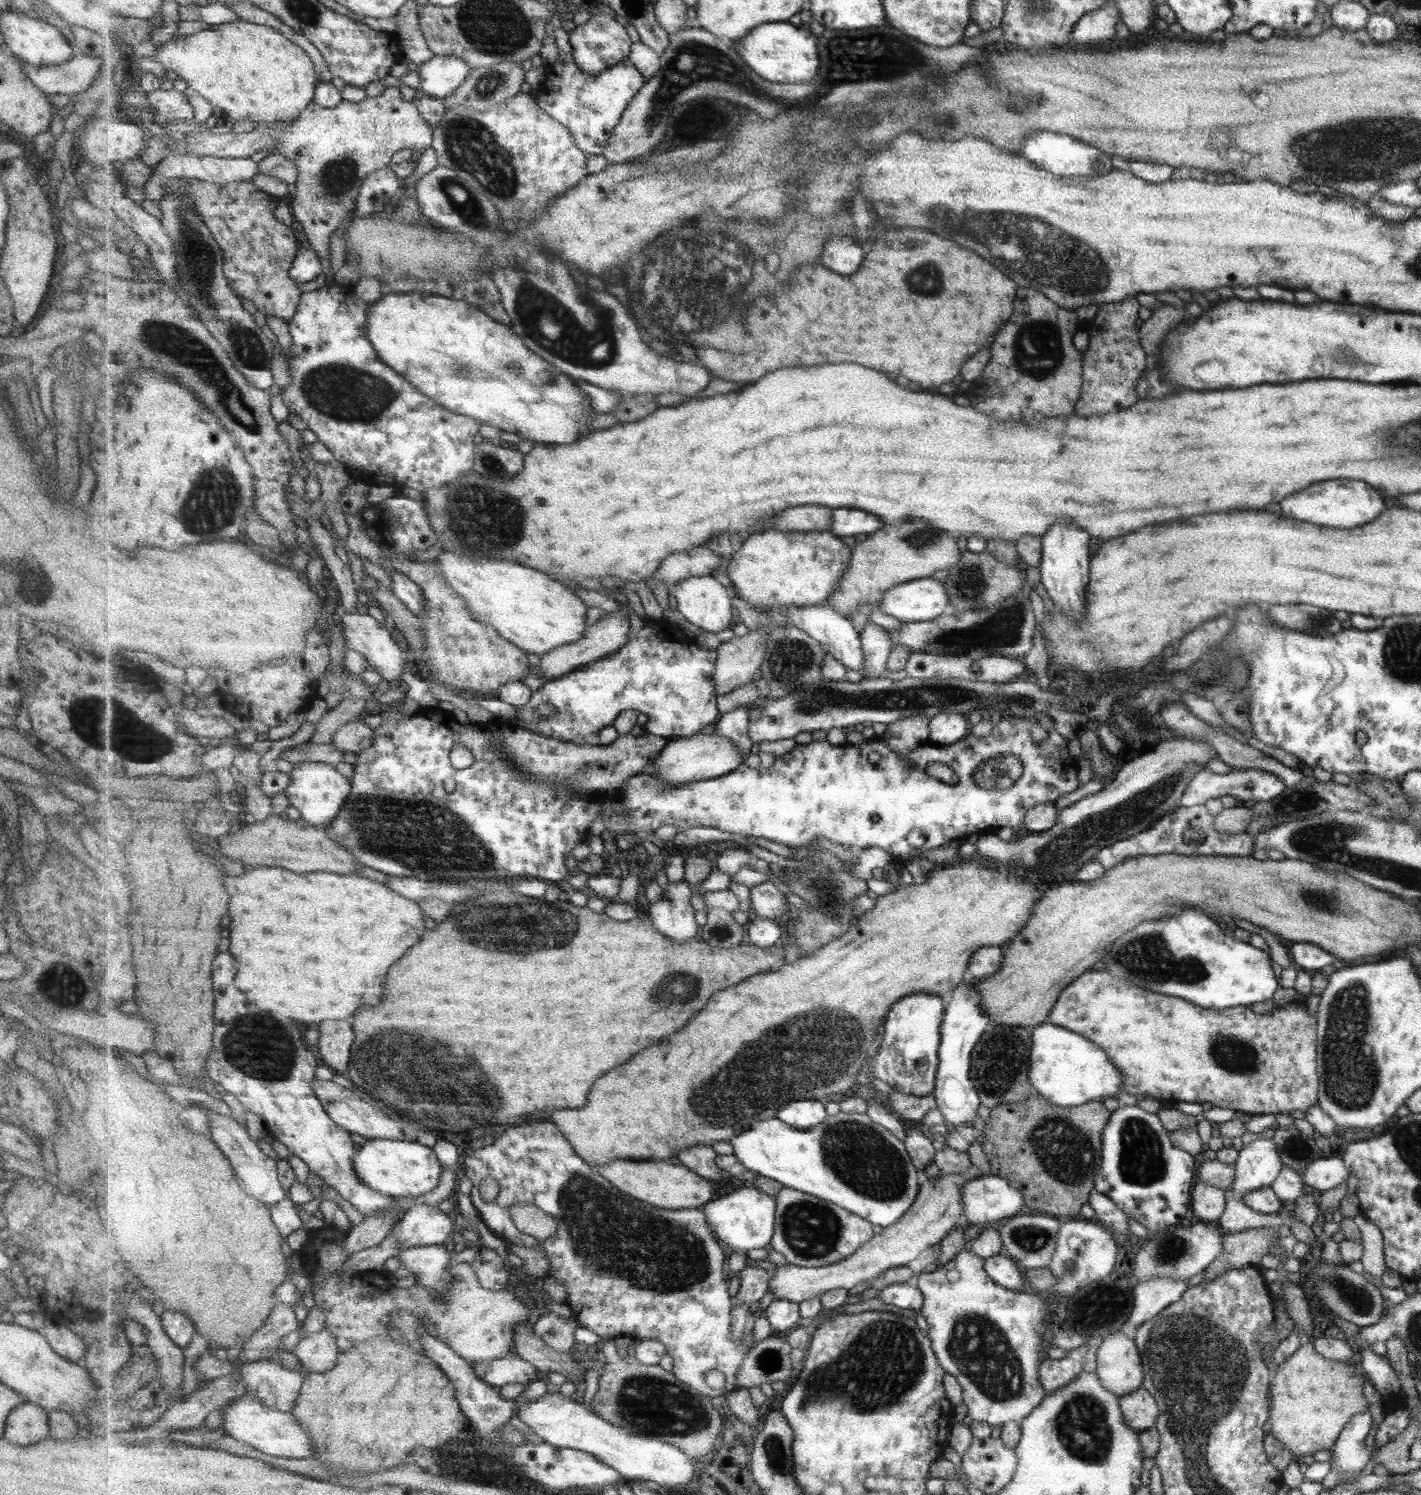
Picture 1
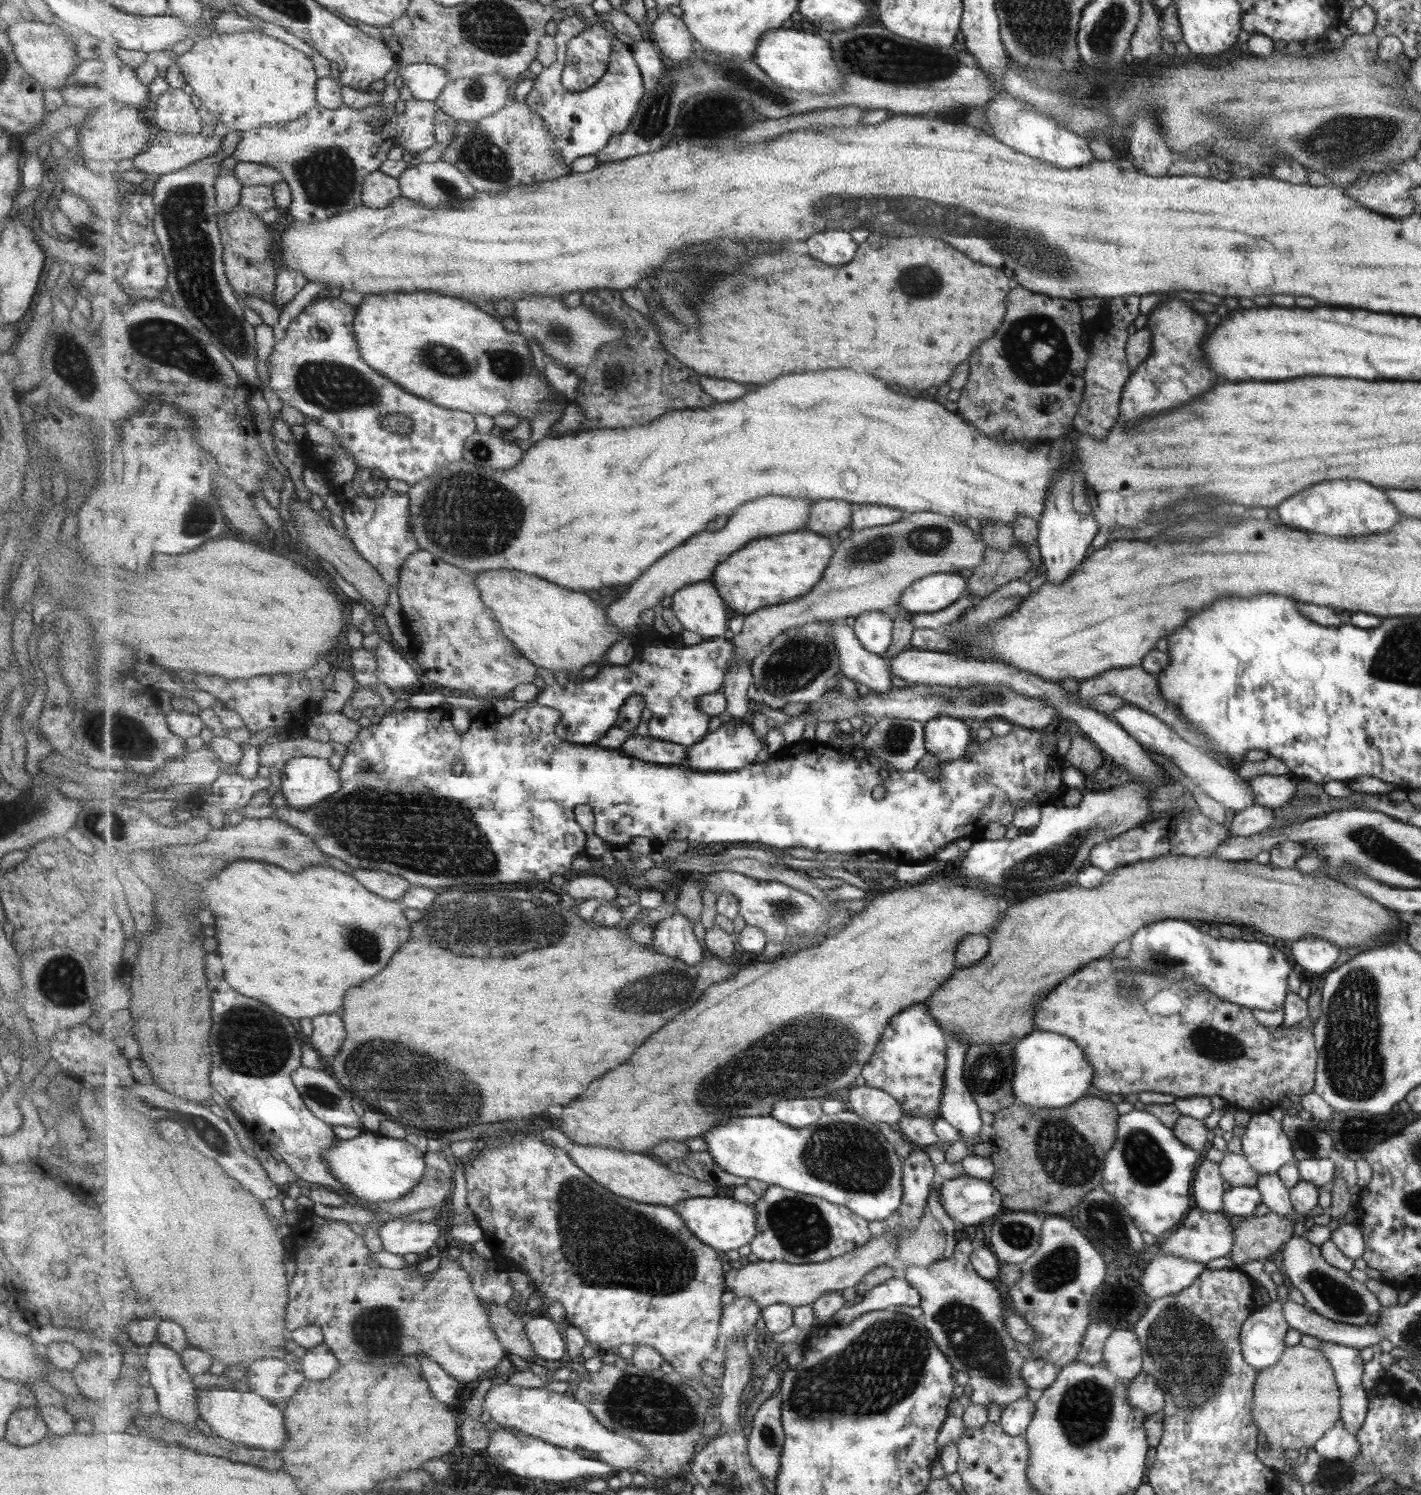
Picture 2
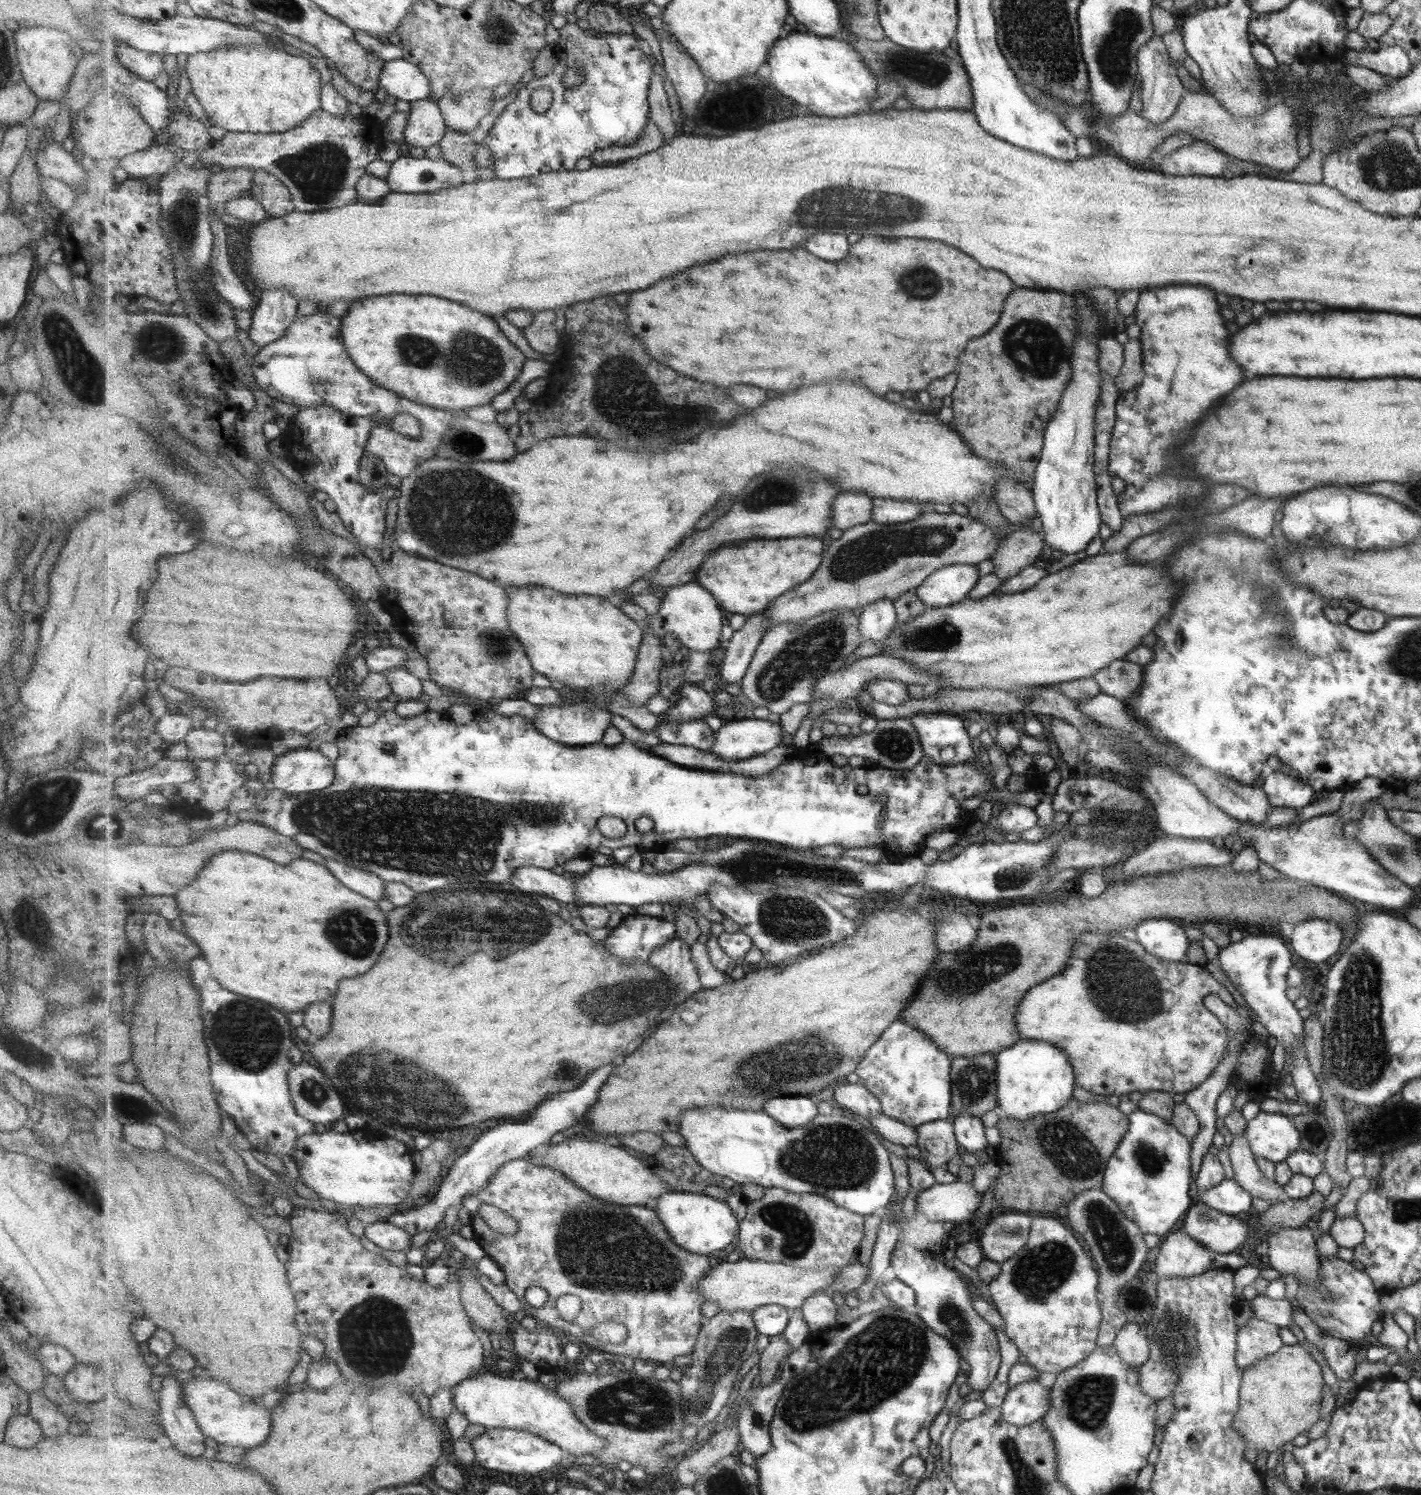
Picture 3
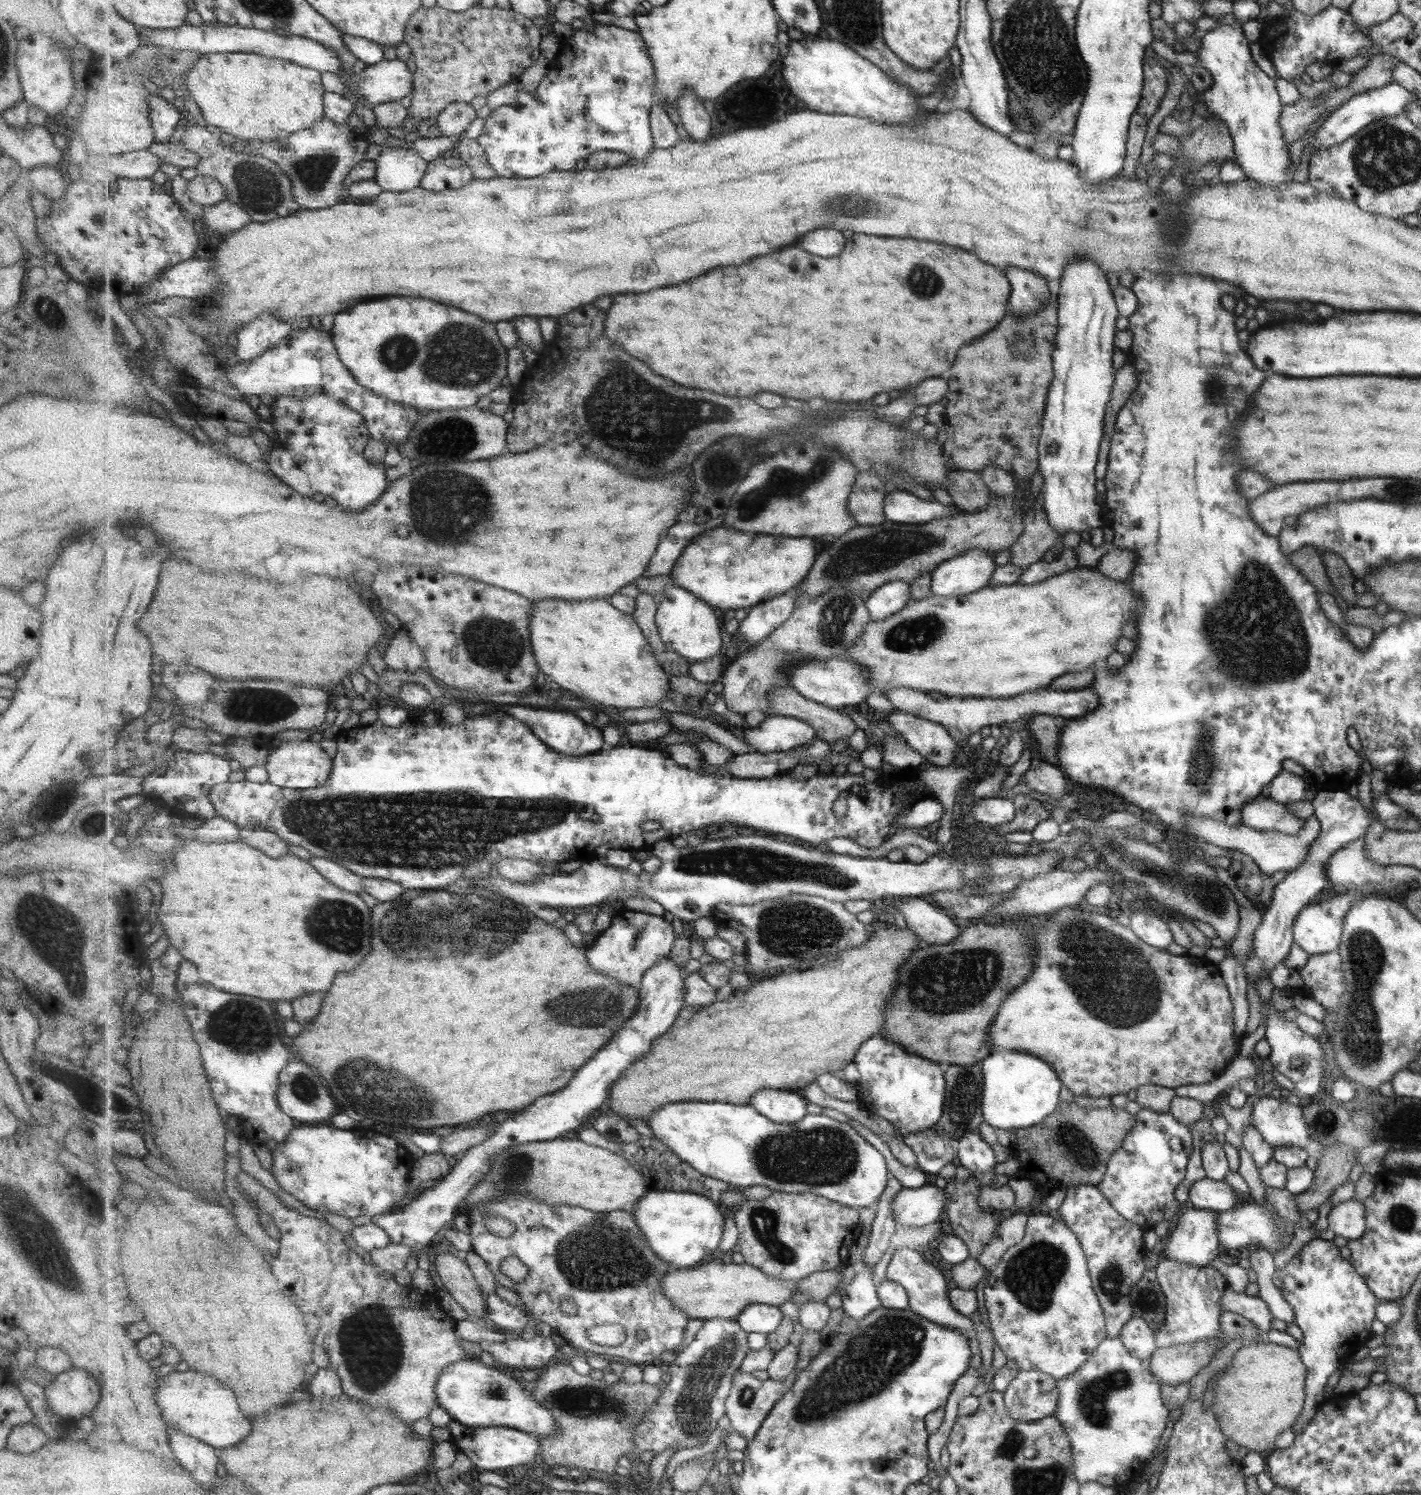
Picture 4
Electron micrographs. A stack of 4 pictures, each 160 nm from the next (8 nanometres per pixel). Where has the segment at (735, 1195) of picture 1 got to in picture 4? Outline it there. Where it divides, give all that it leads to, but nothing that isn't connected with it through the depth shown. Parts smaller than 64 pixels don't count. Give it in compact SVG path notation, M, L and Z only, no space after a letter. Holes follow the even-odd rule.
M649 1192L647 1198L639 1200L639 1206L632 1209L639 1228L643 1230L646 1244L659 1258L671 1264L670 1270L697 1267L710 1259L713 1250L717 1250L726 1215L711 1199L691 1192Z

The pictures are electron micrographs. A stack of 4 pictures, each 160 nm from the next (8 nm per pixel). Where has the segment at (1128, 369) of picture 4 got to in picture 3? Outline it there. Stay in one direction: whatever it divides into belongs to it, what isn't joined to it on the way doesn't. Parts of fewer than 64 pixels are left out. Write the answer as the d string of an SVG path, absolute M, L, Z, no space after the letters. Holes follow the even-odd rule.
M1129 339L1122 345L1123 362L1118 375L1113 378L1116 394L1123 394L1133 390L1143 378L1141 366L1141 349L1138 339Z

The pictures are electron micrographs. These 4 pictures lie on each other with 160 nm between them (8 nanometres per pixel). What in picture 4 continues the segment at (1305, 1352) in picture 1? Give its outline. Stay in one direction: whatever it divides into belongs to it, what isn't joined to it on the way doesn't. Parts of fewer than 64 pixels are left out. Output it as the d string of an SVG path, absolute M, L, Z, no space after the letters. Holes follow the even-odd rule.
M1267 1342L1243 1344L1235 1350L1229 1366L1215 1380L1210 1406L1227 1441L1257 1453L1271 1450L1273 1438L1293 1424L1304 1405L1306 1367L1303 1362L1299 1362L1299 1357L1295 1349Z

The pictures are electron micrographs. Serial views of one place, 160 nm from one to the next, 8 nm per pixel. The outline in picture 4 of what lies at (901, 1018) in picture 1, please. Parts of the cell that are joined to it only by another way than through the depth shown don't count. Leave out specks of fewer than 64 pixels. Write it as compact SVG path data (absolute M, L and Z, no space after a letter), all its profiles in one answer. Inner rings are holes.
M882 1032L861 1046L854 1064L861 1075L857 1085L860 1086L862 1103L871 1113L893 1123L893 1127L899 1129L901 1134L915 1134L929 1129L942 1117L946 1095L942 1065L905 1051L899 1043Z

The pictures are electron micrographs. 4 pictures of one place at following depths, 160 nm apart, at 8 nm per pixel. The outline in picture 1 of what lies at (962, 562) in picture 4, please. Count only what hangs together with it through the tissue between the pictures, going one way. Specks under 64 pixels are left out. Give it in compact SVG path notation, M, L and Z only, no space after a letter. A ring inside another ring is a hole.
M933 578L908 581L889 590L879 604L885 612L906 622L933 621L949 608L950 596Z

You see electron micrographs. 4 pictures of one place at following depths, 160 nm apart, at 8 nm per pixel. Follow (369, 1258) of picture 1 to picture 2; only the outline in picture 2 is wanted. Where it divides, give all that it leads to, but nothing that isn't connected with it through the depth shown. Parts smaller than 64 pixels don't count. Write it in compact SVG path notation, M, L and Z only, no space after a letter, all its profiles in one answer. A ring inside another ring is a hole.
M399 1218L385 1221L378 1230L384 1250L393 1254L417 1254L424 1257L433 1244L441 1239L439 1226L433 1222L403 1221Z

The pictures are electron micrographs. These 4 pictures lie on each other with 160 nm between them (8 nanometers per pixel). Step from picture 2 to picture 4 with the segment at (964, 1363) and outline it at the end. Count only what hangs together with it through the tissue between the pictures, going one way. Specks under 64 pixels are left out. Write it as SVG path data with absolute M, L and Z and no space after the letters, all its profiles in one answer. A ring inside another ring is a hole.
M911 1250L911 1260L907 1260L907 1257L907 1254L901 1252L899 1256L893 1258L893 1262L887 1268L887 1280L902 1284L907 1289L908 1308L915 1314L926 1318L928 1322L933 1322L943 1328L951 1328L957 1334L966 1336L968 1341L977 1341L978 1332L975 1331L974 1320L967 1316L961 1316L951 1308L941 1272L935 1270L933 1266L929 1266L927 1262L923 1262L921 1256L913 1250Z

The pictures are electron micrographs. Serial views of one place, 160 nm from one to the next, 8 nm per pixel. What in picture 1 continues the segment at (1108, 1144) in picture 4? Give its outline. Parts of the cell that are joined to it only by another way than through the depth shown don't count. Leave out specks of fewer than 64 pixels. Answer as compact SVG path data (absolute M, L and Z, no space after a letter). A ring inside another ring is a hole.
M1032 1095L1021 1102L995 1106L981 1131L981 1148L990 1166L988 1174L1007 1180L1007 1183L1023 1192L1023 1210L1026 1212L1052 1215L1060 1220L1070 1218L1079 1213L1094 1191L1094 1178L1101 1168L1102 1131L1109 1121L1109 1112L1101 1106L1100 1100L1087 1101L1087 1106L1067 1108Z

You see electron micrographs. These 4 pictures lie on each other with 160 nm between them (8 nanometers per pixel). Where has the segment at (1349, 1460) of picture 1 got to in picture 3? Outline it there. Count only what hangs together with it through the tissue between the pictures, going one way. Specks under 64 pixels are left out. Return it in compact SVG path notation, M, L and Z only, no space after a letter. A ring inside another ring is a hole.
M1291 1307L1292 1324L1298 1326L1309 1344L1313 1344L1325 1357L1329 1368L1339 1381L1349 1381L1355 1368L1356 1347L1338 1338L1325 1335L1319 1327L1299 1308Z

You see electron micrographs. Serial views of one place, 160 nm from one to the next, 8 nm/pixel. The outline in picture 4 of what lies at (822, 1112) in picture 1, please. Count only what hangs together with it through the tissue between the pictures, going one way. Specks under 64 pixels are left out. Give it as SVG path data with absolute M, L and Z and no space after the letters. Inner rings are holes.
M787 1089L763 1090L750 1098L749 1105L775 1123L795 1124L809 1114L808 1100Z

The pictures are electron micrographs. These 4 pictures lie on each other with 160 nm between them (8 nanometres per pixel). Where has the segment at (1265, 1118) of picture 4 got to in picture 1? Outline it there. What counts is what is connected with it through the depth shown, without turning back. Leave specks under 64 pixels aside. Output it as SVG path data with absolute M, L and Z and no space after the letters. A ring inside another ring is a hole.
M1255 1137L1245 1143L1233 1165L1235 1172L1229 1190L1236 1199L1245 1197L1251 1190L1270 1187L1284 1167L1273 1137Z

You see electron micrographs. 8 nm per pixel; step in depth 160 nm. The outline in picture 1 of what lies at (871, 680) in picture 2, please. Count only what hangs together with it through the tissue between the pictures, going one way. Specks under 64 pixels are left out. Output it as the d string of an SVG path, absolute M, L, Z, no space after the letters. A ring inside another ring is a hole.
M828 605L809 607L781 607L781 612L789 615L790 623L806 631L811 638L815 638L838 662L847 669L854 670L862 676L866 672L866 654L862 648L862 636L851 623L851 618L839 614L835 608Z

